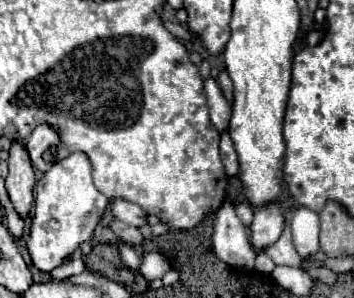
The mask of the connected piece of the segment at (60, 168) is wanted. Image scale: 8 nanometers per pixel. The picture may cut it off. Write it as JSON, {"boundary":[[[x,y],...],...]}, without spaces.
{"boundary":[[[72,153],[58,161],[58,165],[52,165],[52,169],[36,183],[34,219],[22,237],[34,267],[52,271],[62,265],[84,241],[92,239],[94,227],[100,223],[106,207],[108,199],[94,187],[92,167],[84,153]]]}

